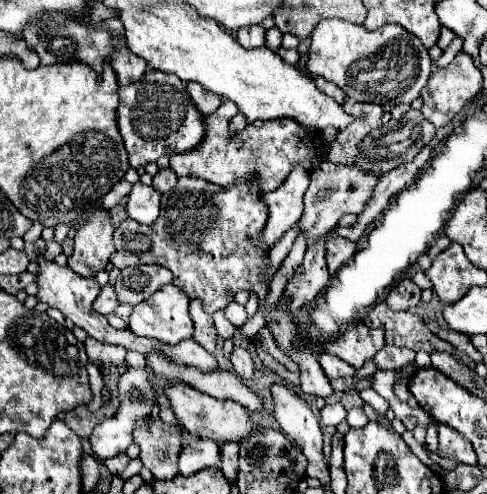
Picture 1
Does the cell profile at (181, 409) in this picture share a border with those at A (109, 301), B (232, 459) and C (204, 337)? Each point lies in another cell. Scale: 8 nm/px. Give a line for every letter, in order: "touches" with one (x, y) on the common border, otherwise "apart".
A: apart
B: touches (229, 441)
C: apart

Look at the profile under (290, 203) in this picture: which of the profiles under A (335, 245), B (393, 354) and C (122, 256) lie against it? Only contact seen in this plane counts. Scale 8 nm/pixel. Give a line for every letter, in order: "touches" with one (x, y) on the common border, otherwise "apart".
A: apart
B: apart
C: touches (267, 217)

